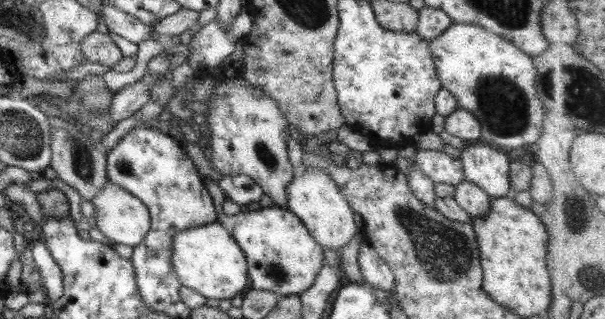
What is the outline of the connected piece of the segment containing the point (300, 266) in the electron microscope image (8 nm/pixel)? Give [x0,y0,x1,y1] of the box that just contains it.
[204,180,325,297]

